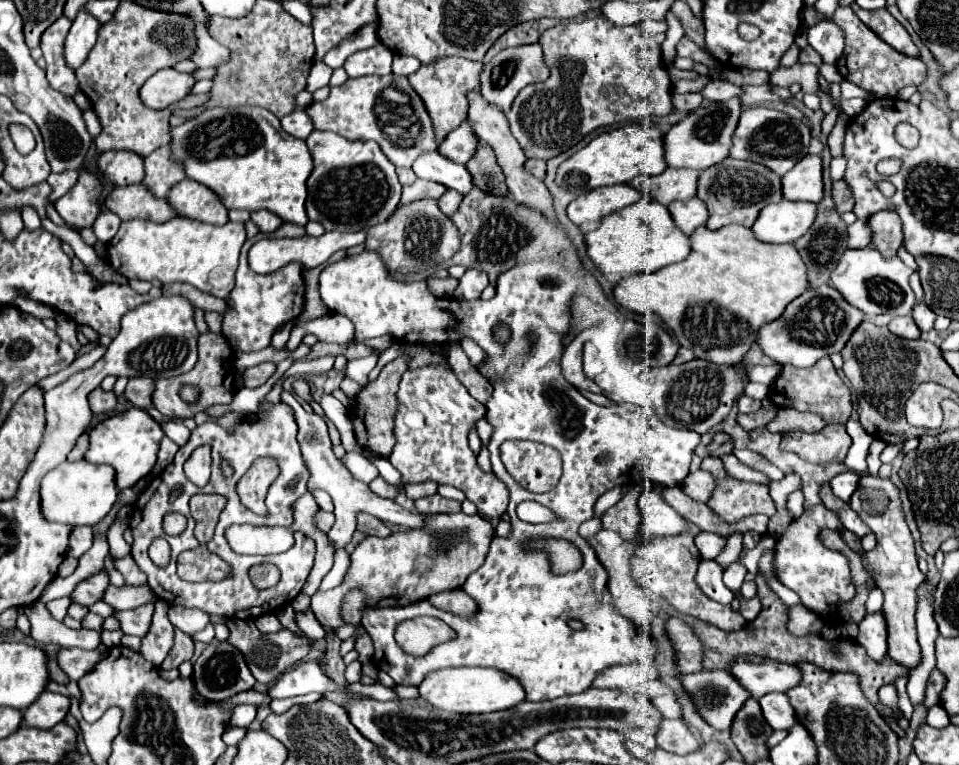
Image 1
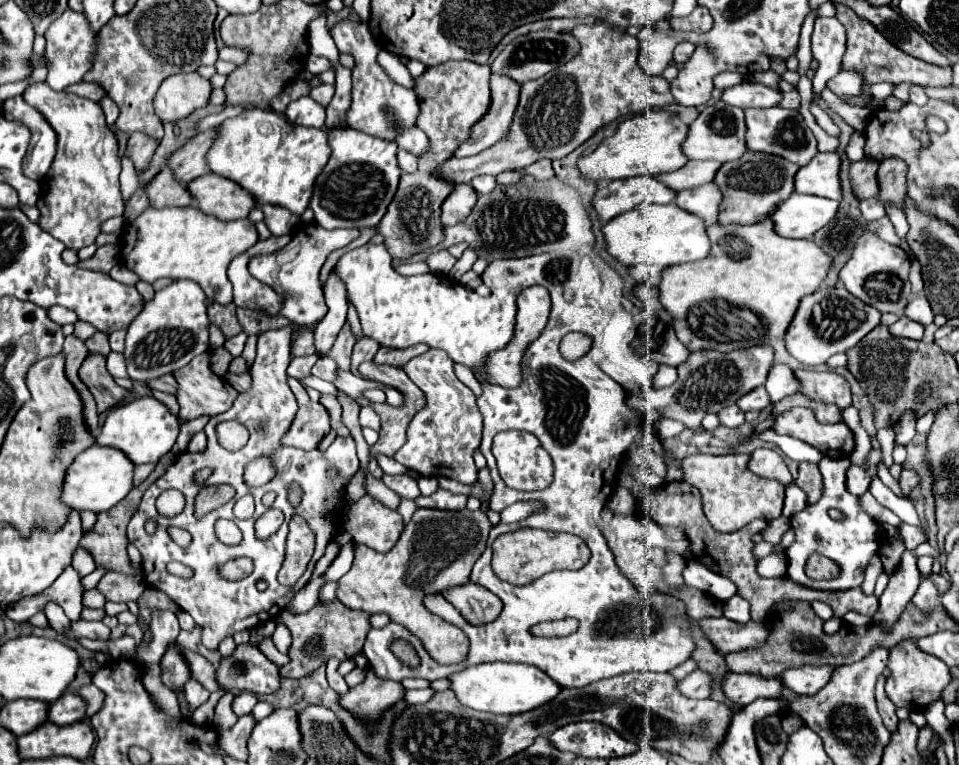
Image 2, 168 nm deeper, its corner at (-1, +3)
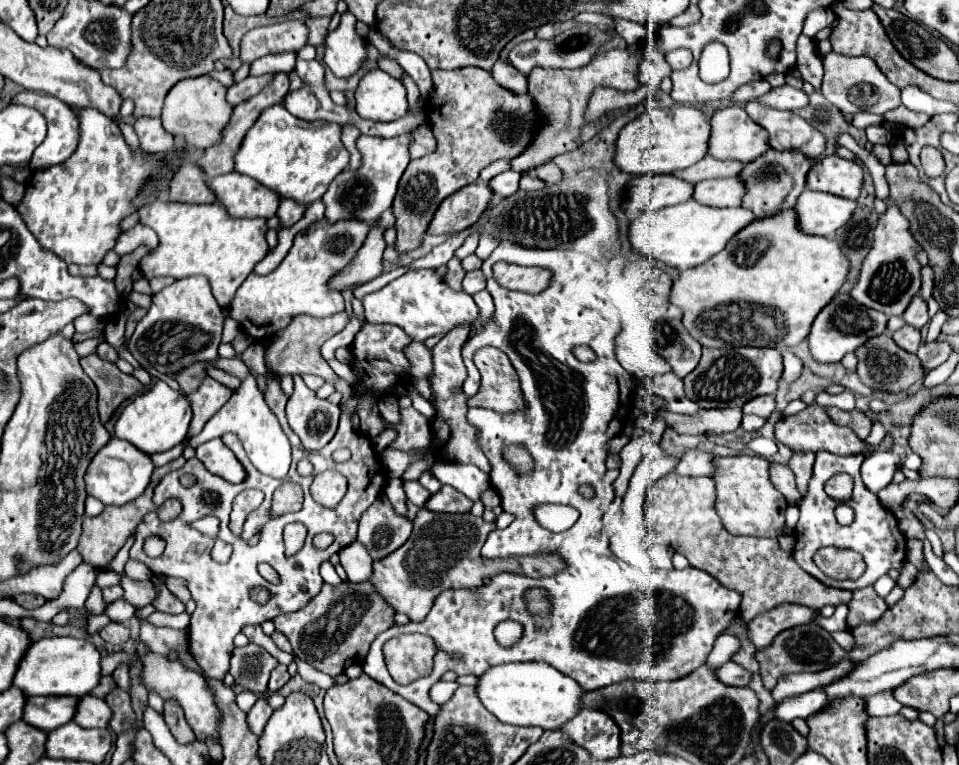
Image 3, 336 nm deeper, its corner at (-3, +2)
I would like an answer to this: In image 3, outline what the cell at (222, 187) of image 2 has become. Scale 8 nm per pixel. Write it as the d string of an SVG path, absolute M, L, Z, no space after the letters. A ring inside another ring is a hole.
M238 172L210 178L208 188L216 194L218 204L236 218L272 218L280 204L276 192Z

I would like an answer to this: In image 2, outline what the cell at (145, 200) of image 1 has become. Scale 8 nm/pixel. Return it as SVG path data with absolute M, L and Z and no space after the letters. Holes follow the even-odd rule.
M164 167L146 187L152 207L188 207L192 195L184 183L180 183L170 167Z

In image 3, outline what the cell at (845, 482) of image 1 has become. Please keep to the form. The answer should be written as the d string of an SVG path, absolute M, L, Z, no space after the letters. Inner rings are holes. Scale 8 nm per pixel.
M874 452L862 462L860 476L870 492L878 492L892 482L894 472L900 468L900 458L894 452Z

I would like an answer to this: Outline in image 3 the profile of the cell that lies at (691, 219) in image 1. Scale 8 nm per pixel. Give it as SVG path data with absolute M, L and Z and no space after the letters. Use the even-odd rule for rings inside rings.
M718 178L718 180L698 182L694 186L692 200L712 208L732 208L740 206L742 196L744 196L744 186L740 186L738 178Z

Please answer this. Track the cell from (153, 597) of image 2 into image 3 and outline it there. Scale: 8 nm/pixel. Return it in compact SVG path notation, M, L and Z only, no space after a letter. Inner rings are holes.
M168 578L168 590L180 600L180 602L188 602L190 600L190 594L188 594L188 588L186 588L186 582L180 580L180 578Z

